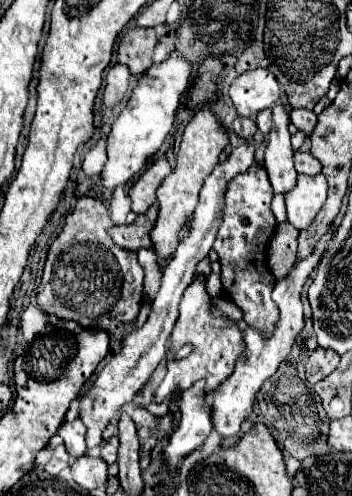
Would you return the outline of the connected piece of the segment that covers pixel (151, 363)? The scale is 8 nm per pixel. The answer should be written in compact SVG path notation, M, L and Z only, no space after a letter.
M245 141L241 145L237 145L229 157L219 163L211 175L205 179L205 185L199 193L199 203L197 209L193 213L193 229L191 235L177 247L175 257L169 261L167 269L163 271L163 283L161 289L153 301L153 309L149 319L145 321L143 327L131 329L121 345L121 351L111 359L111 363L107 363L101 373L97 375L97 379L93 381L93 385L87 389L87 393L81 397L81 407L79 407L79 419L87 425L87 447L95 449L101 443L101 433L105 429L105 425L113 423L119 419L119 411L125 403L133 401L133 397L145 387L147 379L151 377L151 373L157 369L157 365L165 359L167 347L169 347L169 335L173 331L175 319L177 319L177 307L181 301L183 291L189 287L189 283L193 281L193 271L195 265L207 257L213 241L215 241L215 233L217 227L221 223L221 211L223 211L223 191L227 187L227 183L239 175L245 173L251 165L255 163L255 147L253 143Z

